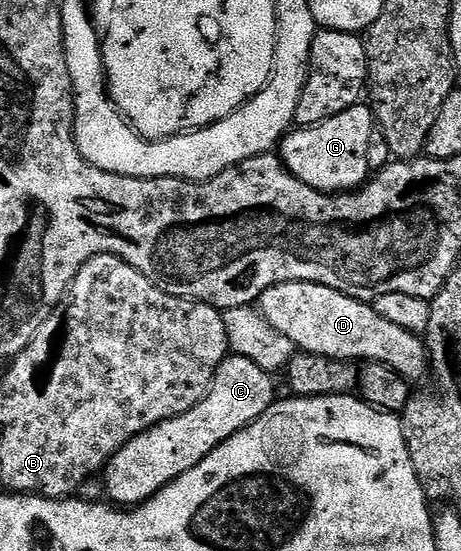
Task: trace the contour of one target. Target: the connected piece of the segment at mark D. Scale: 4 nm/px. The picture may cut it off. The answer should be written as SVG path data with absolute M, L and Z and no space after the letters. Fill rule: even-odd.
M282 283L263 292L257 301L257 310L265 322L277 329L277 333L289 337L300 352L344 361L359 359L383 363L412 385L418 384L418 379L428 378L426 342L420 336L401 329L401 325L385 321L370 302L350 299L325 285Z

